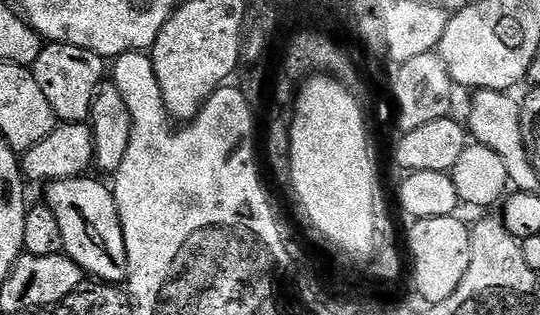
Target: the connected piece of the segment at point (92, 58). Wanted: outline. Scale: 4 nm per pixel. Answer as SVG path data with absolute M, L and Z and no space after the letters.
M53 42L41 49L38 60L30 69L34 80L38 80L38 88L42 88L42 93L46 95L50 108L54 108L60 122L89 121L96 90L106 78L105 59L86 48Z

